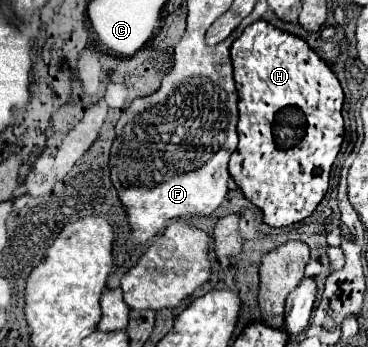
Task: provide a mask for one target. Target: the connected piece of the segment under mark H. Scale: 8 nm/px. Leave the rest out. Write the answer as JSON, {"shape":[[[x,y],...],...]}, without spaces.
{"shape":[[[256,21],[244,29],[230,49],[234,79],[238,89],[238,149],[230,157],[230,175],[238,187],[264,213],[270,227],[286,227],[314,213],[328,193],[328,179],[334,159],[344,141],[344,91],[332,67],[298,35],[282,31],[266,21]]]}

